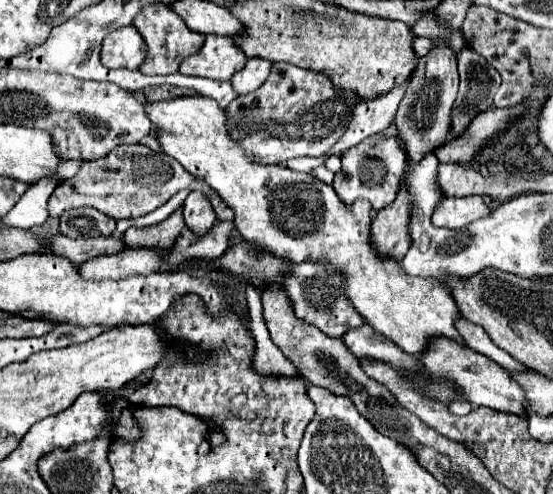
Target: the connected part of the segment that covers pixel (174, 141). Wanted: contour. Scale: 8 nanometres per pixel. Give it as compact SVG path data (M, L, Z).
M202 95L190 97L172 97L168 101L146 101L144 111L152 125L156 127L156 139L162 151L174 157L186 171L192 175L206 179L206 183L234 209L234 225L238 233L258 247L264 247L272 255L288 259L292 263L302 261L326 261L332 269L340 269L346 275L346 293L356 311L364 317L364 321L374 327L384 337L392 339L398 347L402 347L410 355L422 355L428 349L428 343L434 337L448 337L456 343L464 345L462 335L456 329L456 321L462 319L462 313L452 299L452 295L438 287L438 283L426 283L426 279L414 279L404 275L402 267L394 261L380 259L376 251L370 247L370 203L358 199L354 205L346 207L334 193L334 189L310 173L298 173L280 165L260 165L246 159L244 151L234 143L226 129L226 115L214 103L214 99Z

